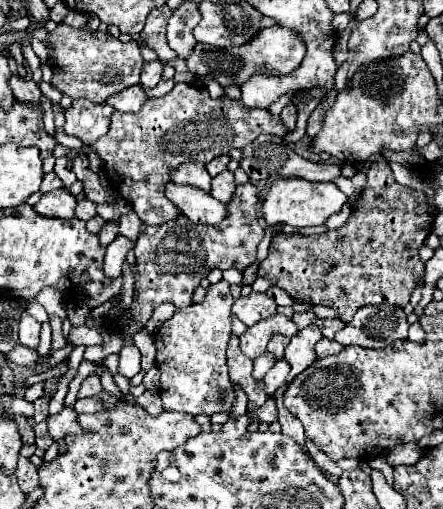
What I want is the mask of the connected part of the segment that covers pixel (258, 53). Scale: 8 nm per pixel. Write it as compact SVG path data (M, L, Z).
M271 26L259 30L257 36L253 36L247 44L235 48L207 48L205 44L197 44L191 56L187 58L187 70L195 76L217 80L223 88L227 88L231 84L241 86L253 74L273 74L273 76L291 74L301 64L303 56L305 56L305 44L303 40L299 40L297 34L281 26Z

